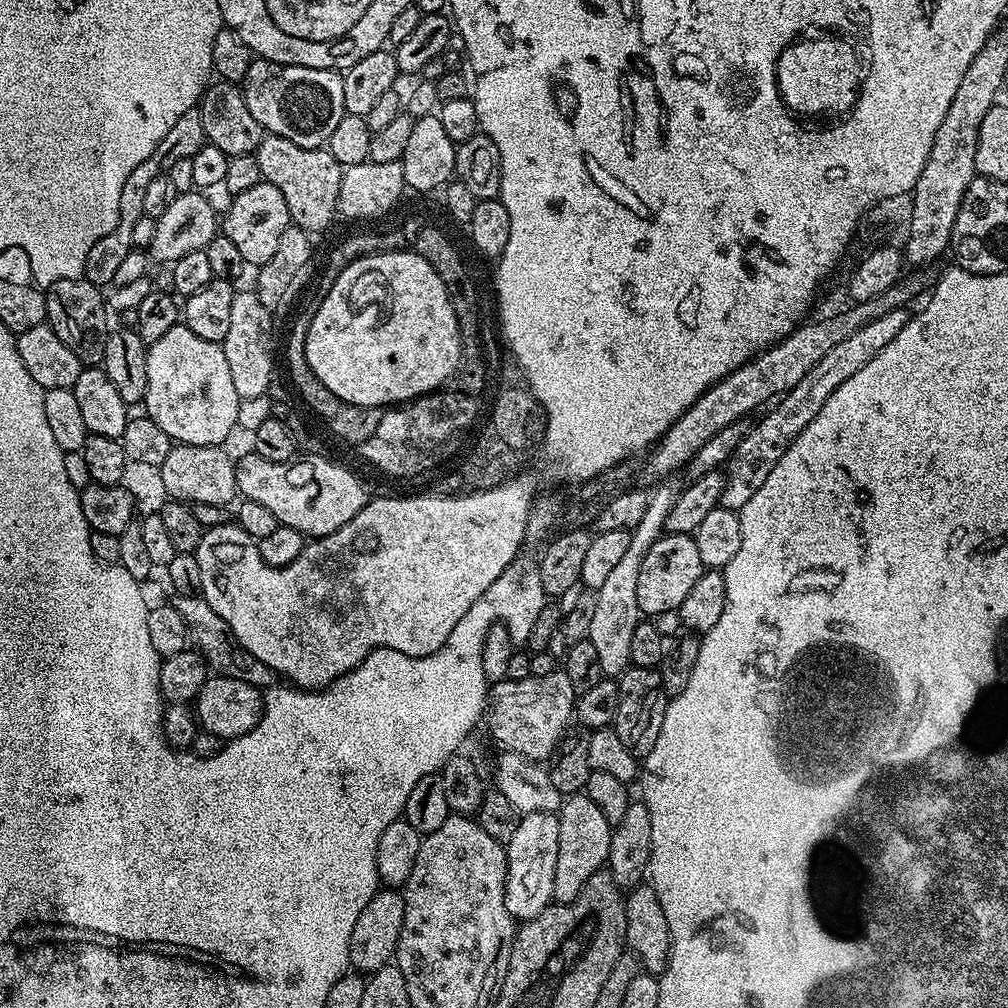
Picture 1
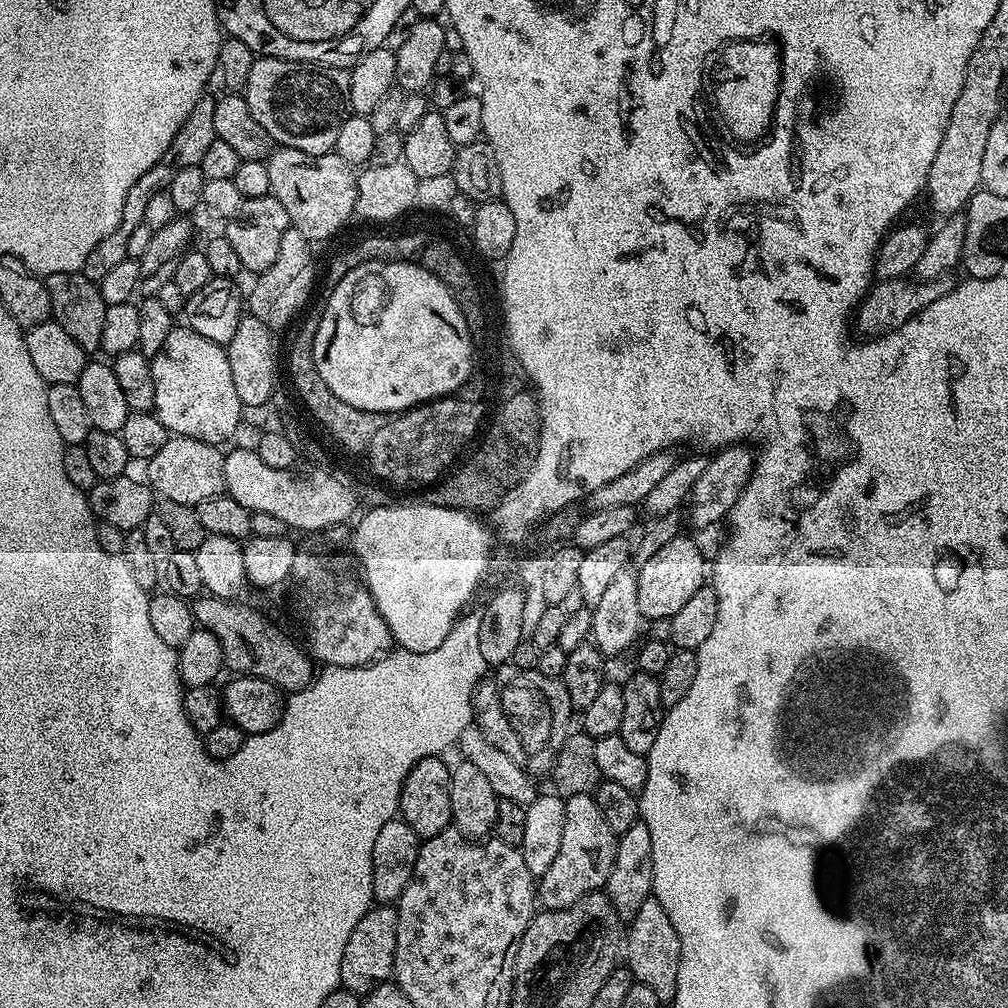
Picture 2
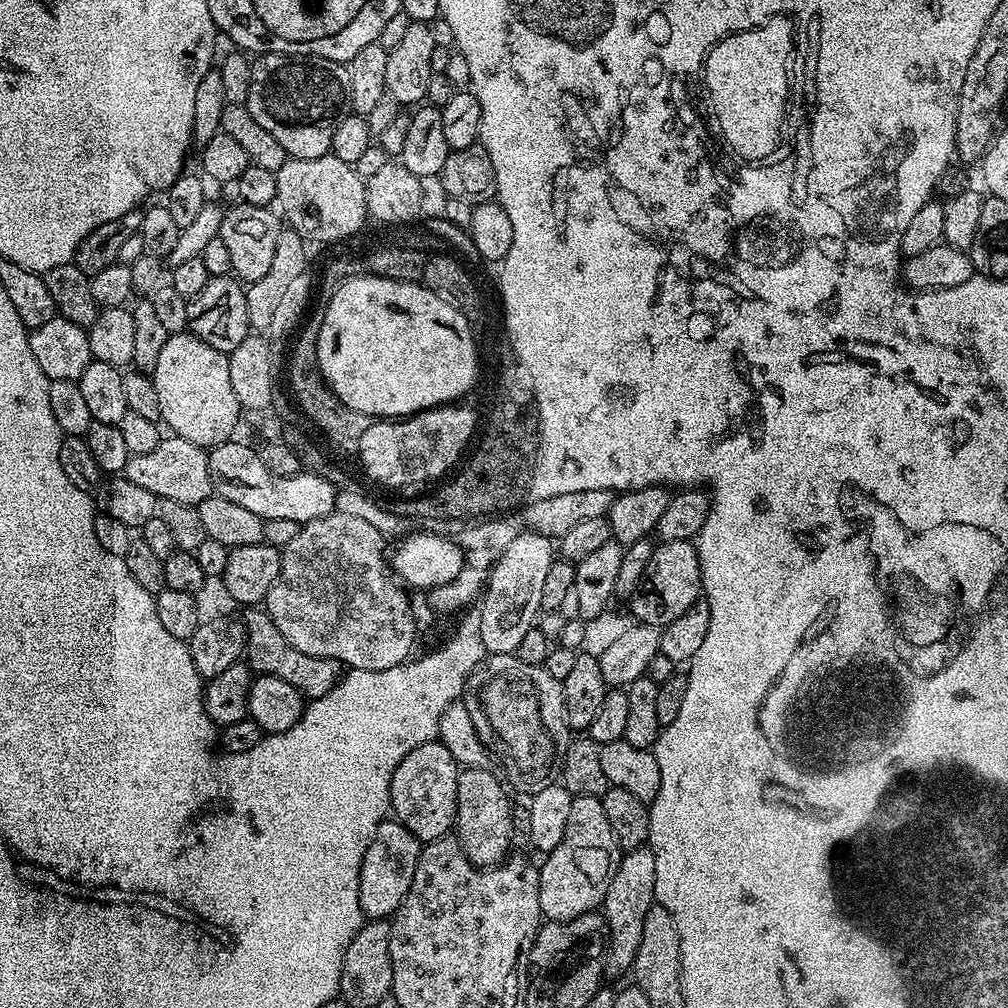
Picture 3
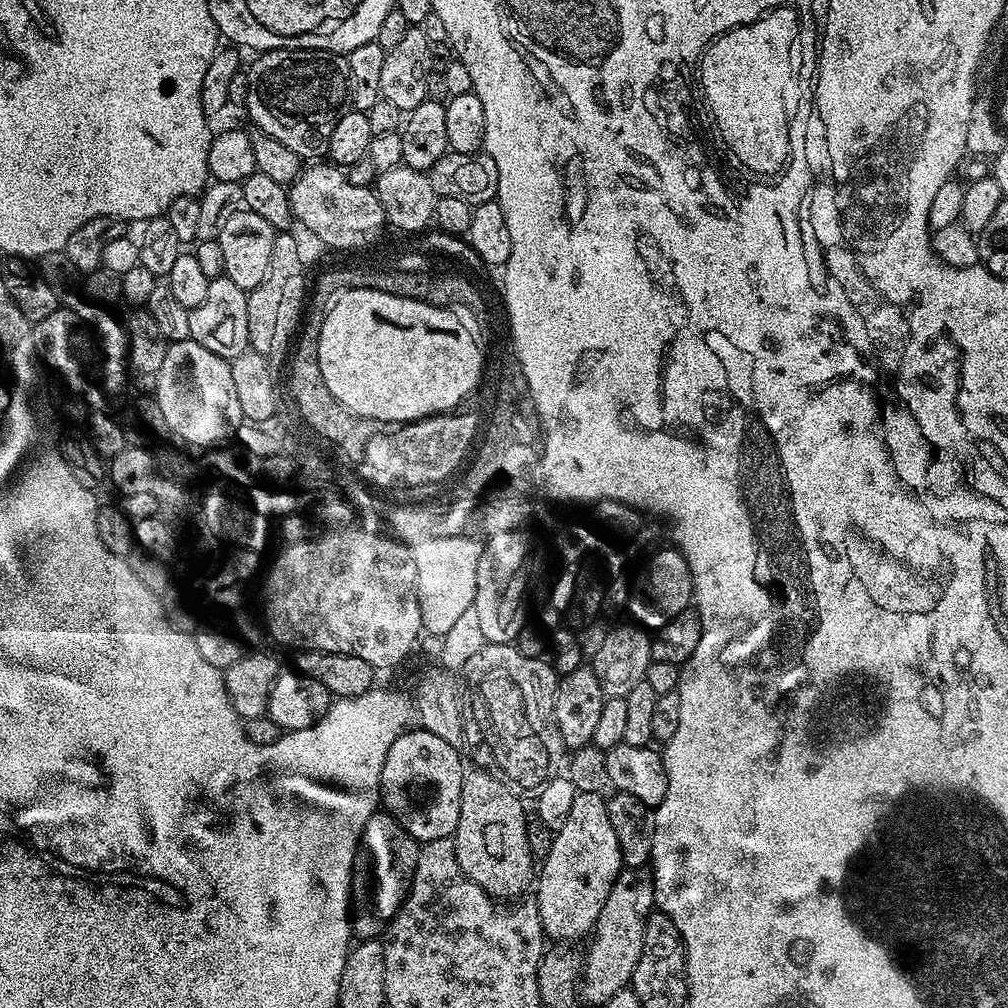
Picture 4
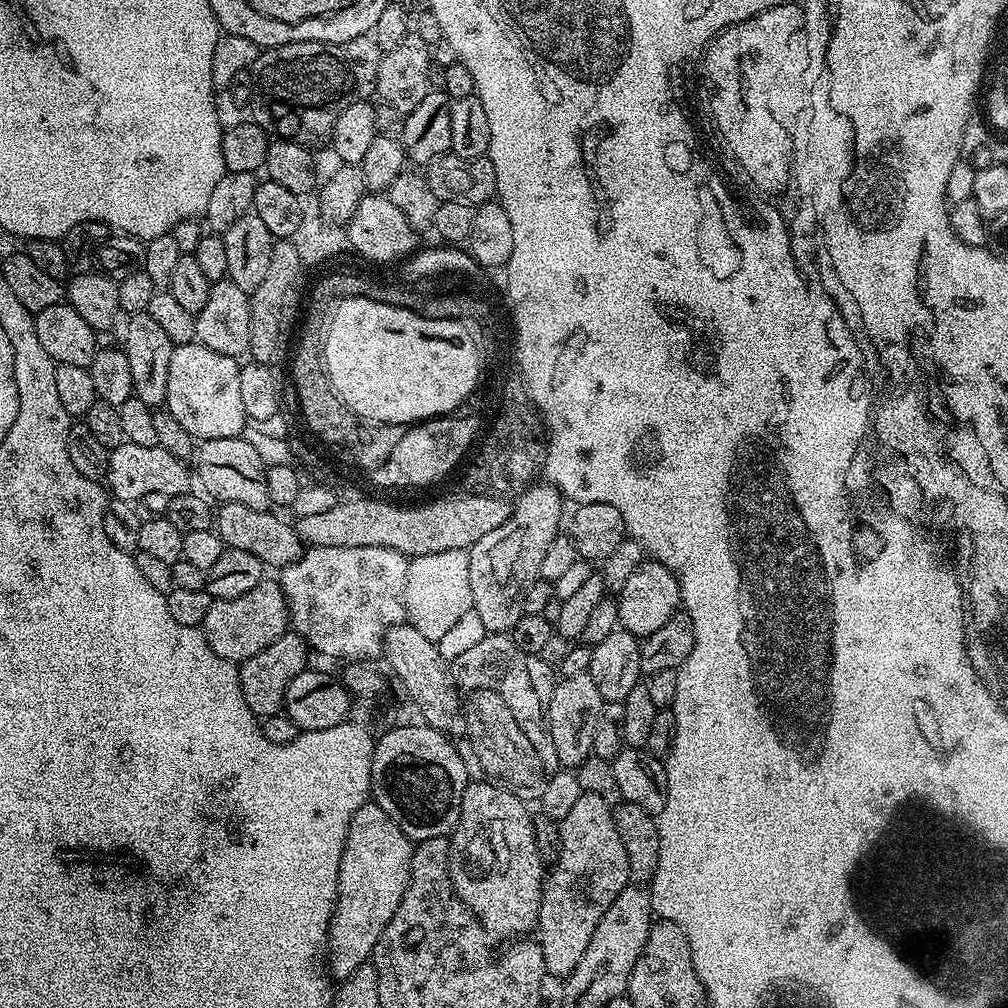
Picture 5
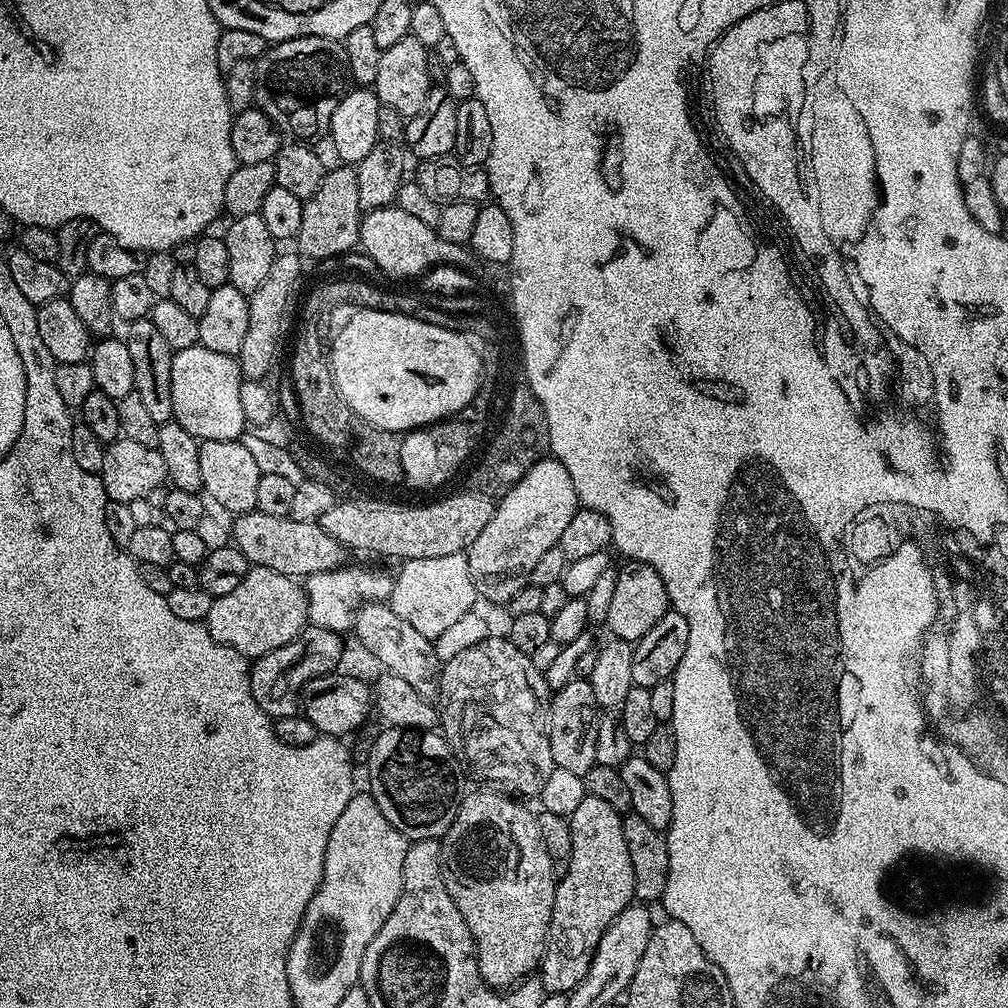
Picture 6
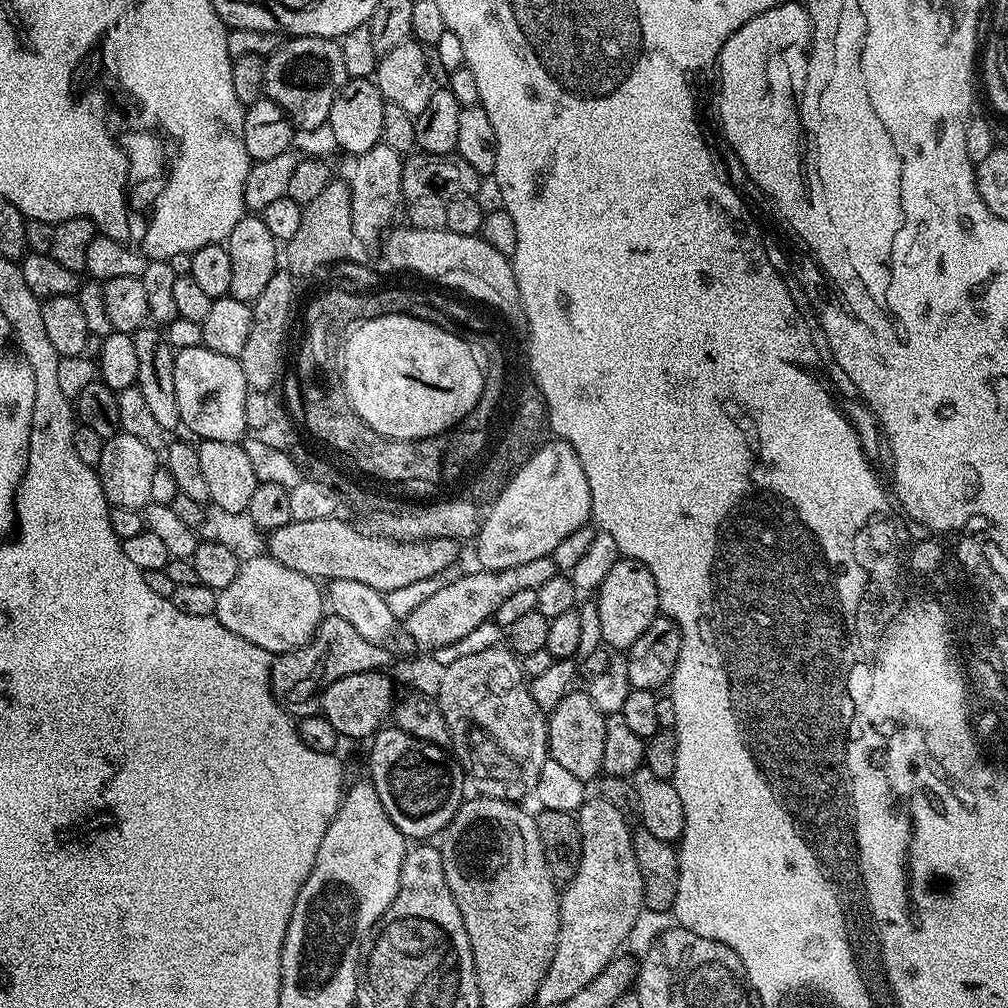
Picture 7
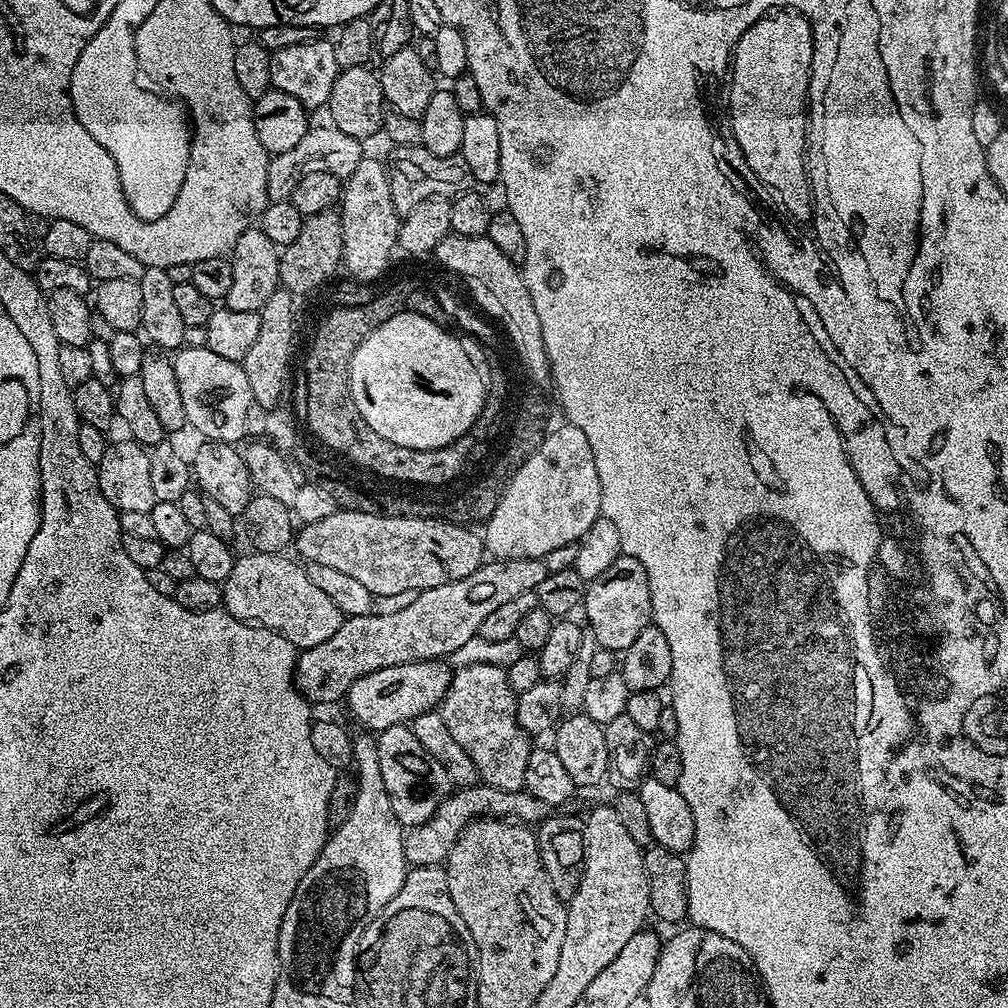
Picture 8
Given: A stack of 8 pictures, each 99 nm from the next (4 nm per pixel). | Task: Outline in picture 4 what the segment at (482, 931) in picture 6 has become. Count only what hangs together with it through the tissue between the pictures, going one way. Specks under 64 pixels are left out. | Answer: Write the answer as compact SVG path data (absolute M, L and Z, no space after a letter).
M486 770L465 771L458 826L454 833L458 866L486 894L504 902L516 896L534 876L534 857L526 838L525 805Z

